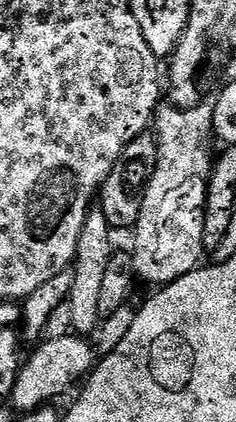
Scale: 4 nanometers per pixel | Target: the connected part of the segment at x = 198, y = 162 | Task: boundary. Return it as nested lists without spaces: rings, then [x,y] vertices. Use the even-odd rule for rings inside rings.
[[[208,94],[191,108],[173,106],[167,99],[162,99],[156,106],[153,119],[152,133],[158,149],[158,161],[155,171],[148,182],[146,195],[143,197],[141,216],[134,228],[134,249],[132,248],[132,264],[135,267],[137,278],[144,284],[150,283],[153,287],[168,286],[170,283],[197,270],[205,258],[205,206],[207,192],[214,164],[212,143],[214,110],[217,105],[217,94]]]

